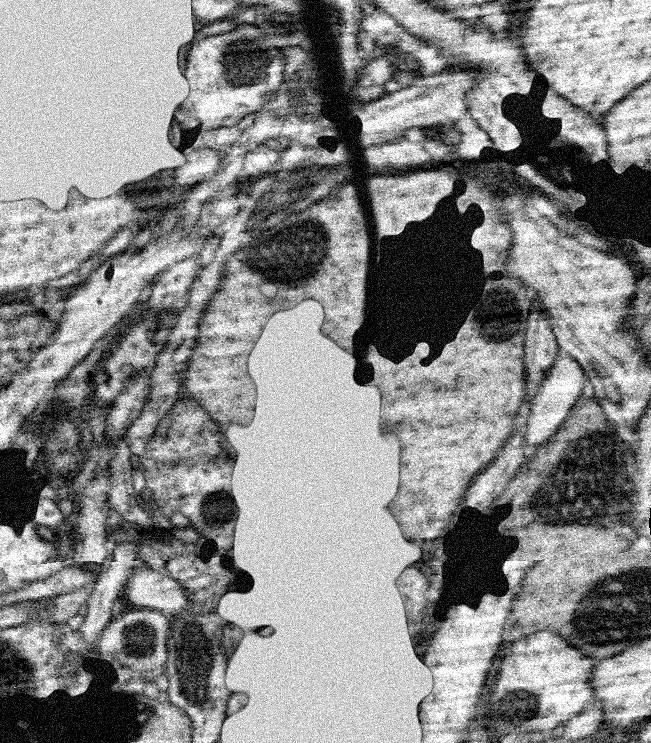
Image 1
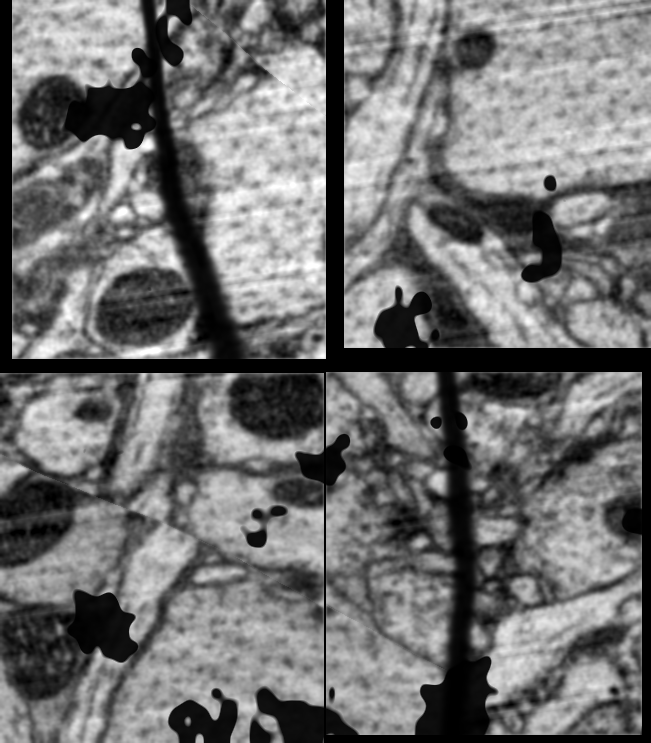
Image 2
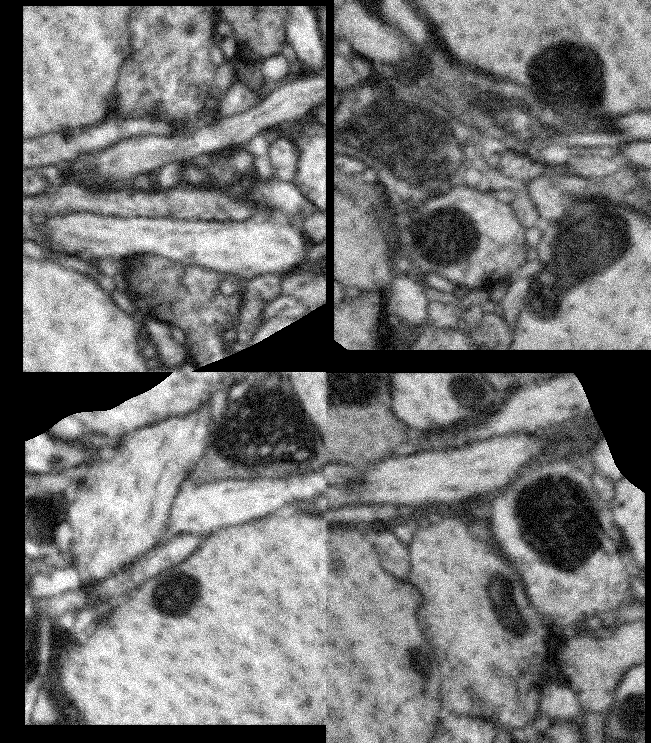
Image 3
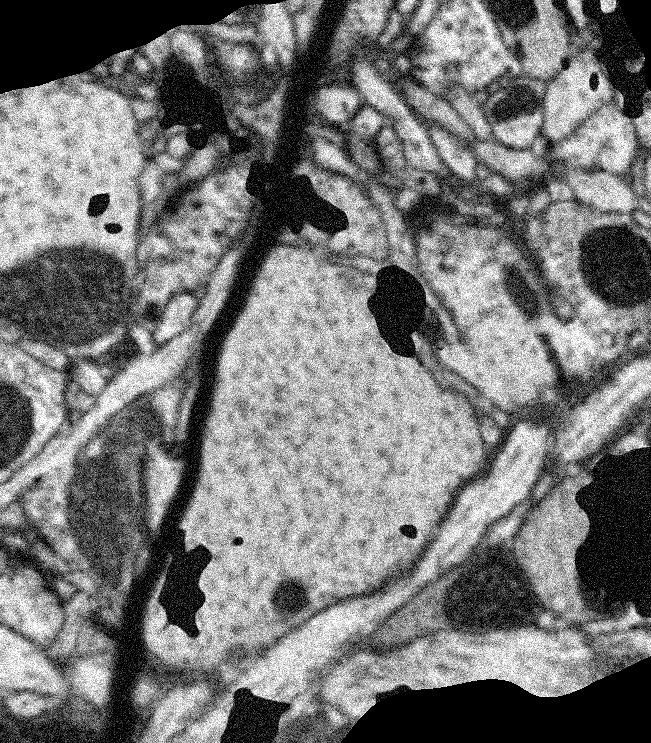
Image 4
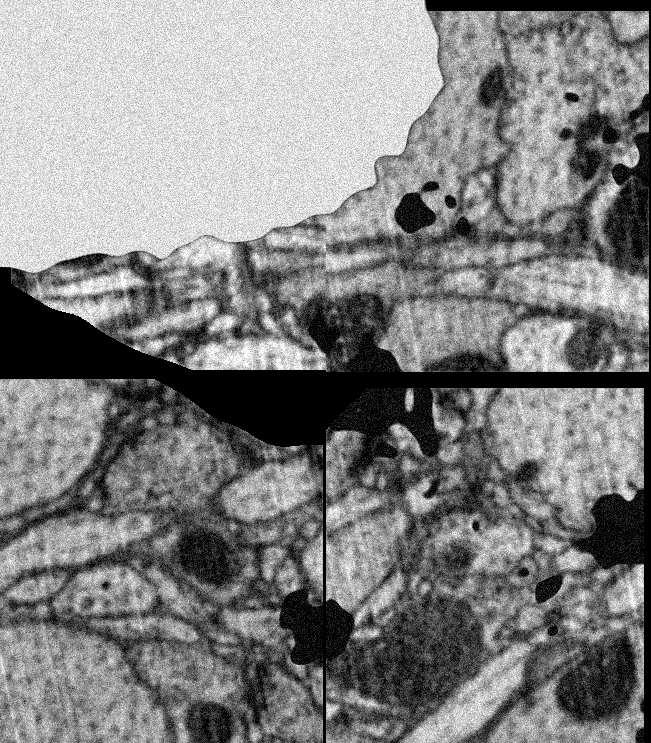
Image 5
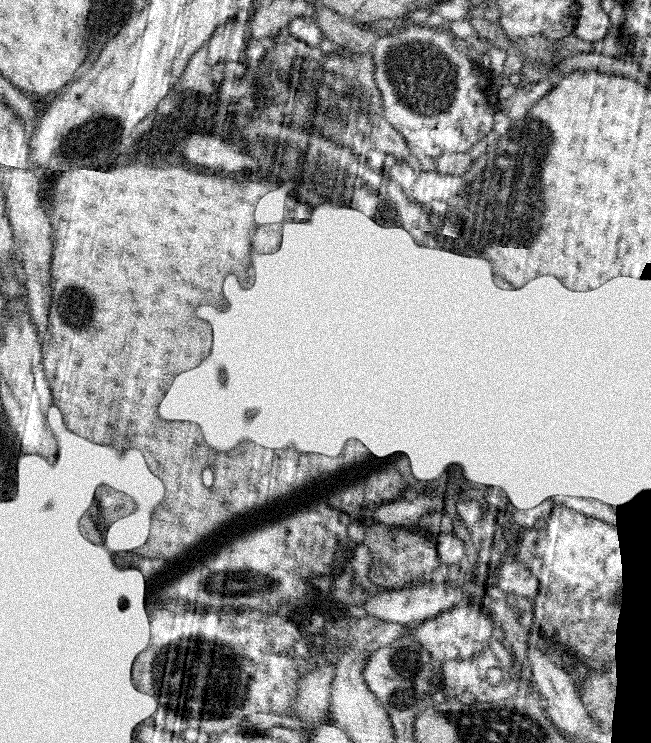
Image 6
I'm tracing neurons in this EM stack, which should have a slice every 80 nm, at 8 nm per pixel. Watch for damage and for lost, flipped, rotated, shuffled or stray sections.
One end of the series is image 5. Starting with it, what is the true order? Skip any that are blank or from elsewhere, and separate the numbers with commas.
5, 1, 3, 6, 2, 4

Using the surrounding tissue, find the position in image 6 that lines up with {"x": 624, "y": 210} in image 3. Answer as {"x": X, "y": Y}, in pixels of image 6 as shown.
{"x": 469, "y": 249}

